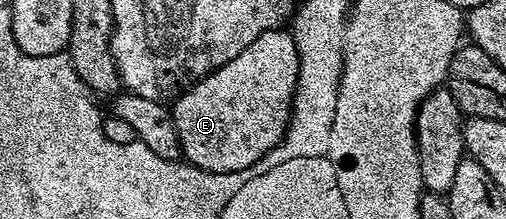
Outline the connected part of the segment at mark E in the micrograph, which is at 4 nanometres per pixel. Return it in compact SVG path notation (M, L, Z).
M276 28L275 30L267 30L267 34L259 34L259 38L255 38L255 42L251 42L251 46L247 46L247 50L241 51L236 58L231 58L231 62L227 62L227 66L215 69L210 76L204 76L202 80L191 85L186 92L181 93L176 100L172 101L171 111L175 130L179 134L182 157L204 172L238 172L239 170L247 170L247 166L255 166L255 162L259 162L259 158L266 156L275 146L279 146L285 136L289 117L293 114L293 96L297 92L298 78L299 54L295 50L292 31Z

